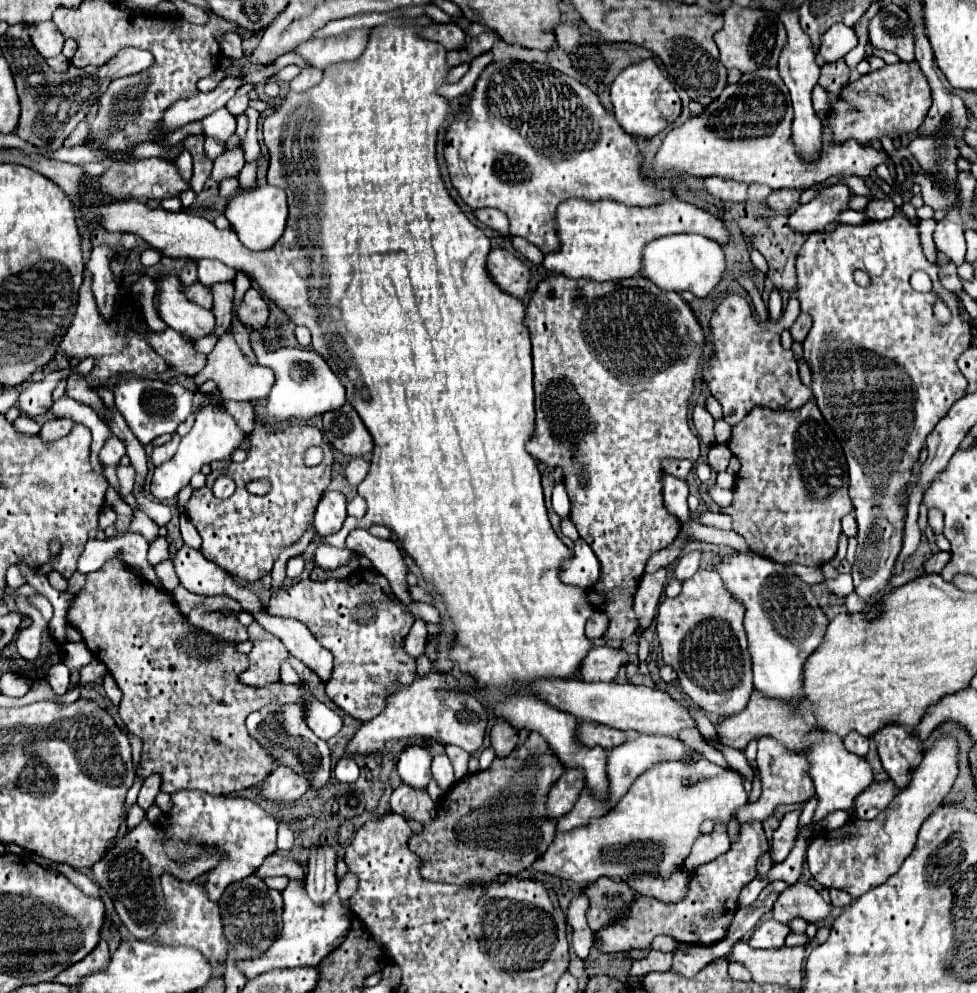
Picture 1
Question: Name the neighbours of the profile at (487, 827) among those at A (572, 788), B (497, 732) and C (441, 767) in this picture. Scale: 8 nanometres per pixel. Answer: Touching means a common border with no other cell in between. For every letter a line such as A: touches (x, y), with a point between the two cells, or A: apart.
A: touches (546, 799)
B: touches (507, 755)
C: touches (450, 788)

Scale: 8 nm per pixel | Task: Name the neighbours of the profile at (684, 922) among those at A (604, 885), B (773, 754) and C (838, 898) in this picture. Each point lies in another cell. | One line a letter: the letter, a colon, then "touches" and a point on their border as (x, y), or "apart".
A: touches (619, 919)
B: touches (752, 821)
C: apart

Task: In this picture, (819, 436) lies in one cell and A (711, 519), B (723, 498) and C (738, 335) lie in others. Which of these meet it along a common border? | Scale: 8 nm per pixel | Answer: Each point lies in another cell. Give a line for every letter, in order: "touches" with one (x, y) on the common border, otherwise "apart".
A: touches (729, 516)
B: touches (731, 503)
C: touches (771, 408)

